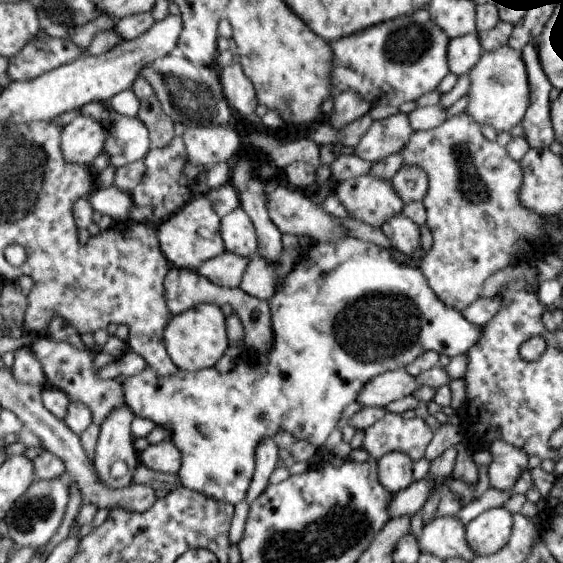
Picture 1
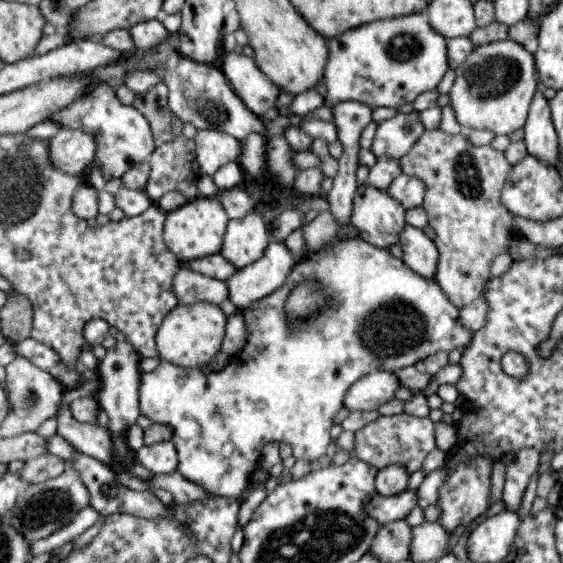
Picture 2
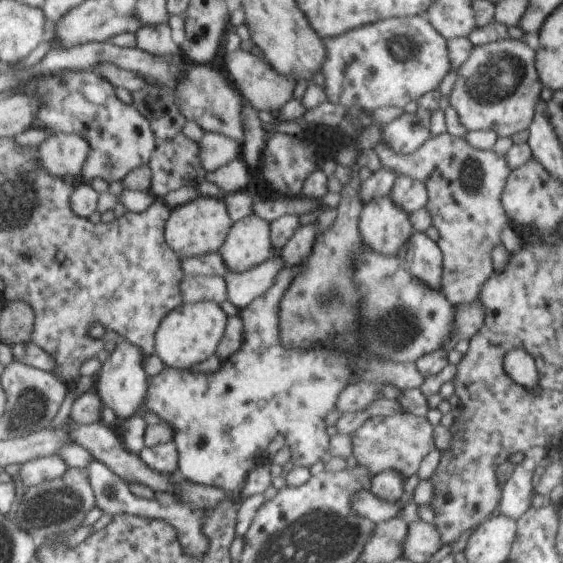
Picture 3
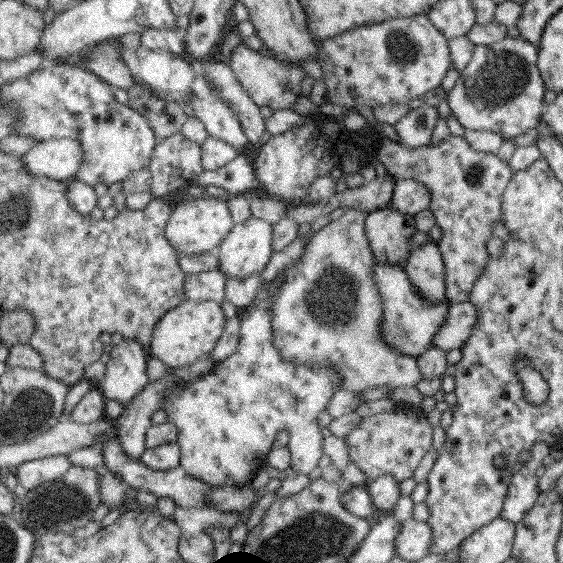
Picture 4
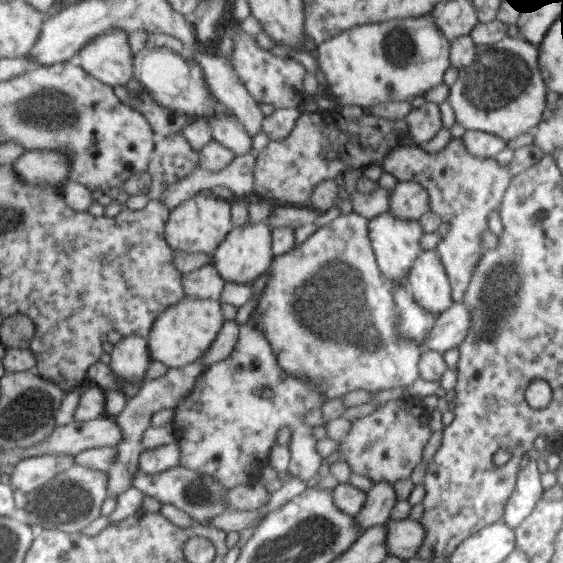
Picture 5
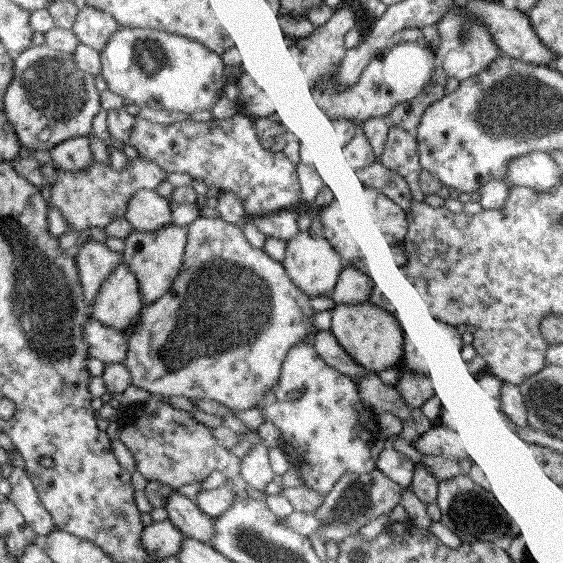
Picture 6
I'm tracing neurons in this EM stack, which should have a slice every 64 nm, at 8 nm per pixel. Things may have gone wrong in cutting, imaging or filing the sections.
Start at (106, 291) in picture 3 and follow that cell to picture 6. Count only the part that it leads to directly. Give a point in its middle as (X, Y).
(497, 273)

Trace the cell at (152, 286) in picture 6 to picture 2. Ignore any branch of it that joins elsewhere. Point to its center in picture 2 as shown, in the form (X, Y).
(381, 220)

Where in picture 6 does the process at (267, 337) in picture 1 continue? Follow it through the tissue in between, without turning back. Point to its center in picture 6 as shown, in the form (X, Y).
(352, 286)

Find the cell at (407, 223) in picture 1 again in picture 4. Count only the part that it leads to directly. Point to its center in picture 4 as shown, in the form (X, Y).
(425, 267)

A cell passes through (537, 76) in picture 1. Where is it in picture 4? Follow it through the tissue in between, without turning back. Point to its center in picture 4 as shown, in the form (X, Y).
(557, 156)

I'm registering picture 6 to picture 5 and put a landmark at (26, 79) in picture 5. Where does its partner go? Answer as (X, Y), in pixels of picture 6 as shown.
(543, 75)

